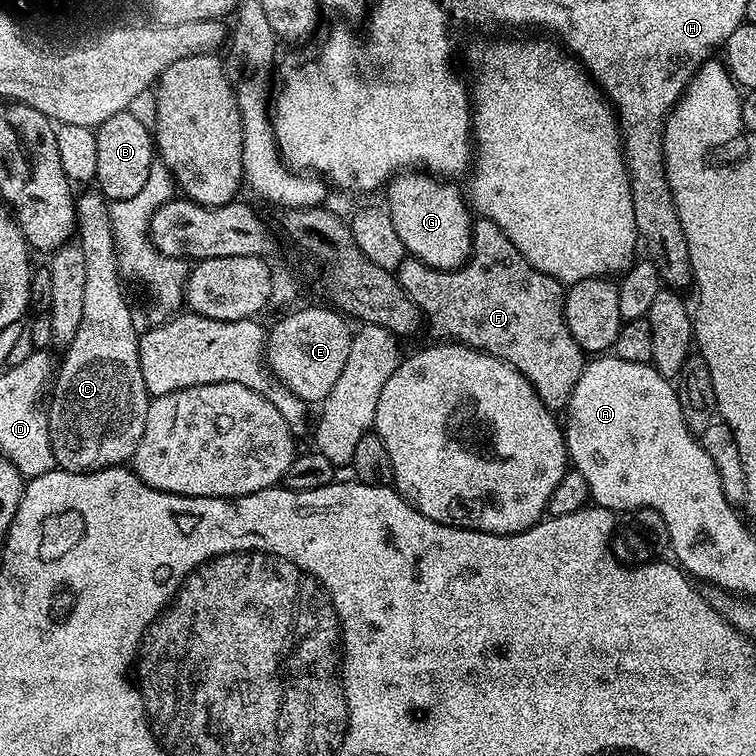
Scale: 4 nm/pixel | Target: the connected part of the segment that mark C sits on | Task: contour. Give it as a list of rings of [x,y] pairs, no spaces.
[[[99,191],[84,192],[75,197],[76,202],[76,226],[78,229],[78,243],[82,250],[82,258],[86,258],[86,290],[84,291],[84,301],[82,309],[82,326],[78,326],[78,334],[63,349],[64,361],[59,361],[58,371],[54,376],[54,383],[50,388],[50,399],[46,404],[48,413],[48,433],[50,434],[50,446],[54,450],[56,468],[61,472],[97,472],[100,468],[115,468],[124,466],[131,461],[132,455],[138,450],[138,442],[142,442],[142,434],[146,430],[146,414],[150,397],[146,390],[146,382],[142,382],[142,370],[140,369],[140,336],[136,332],[136,320],[132,317],[132,308],[128,305],[128,300],[124,297],[124,292],[120,289],[122,277],[120,274],[120,263],[116,261],[116,243],[112,237],[112,227],[110,226],[110,214],[108,213],[109,201],[100,195]]]

